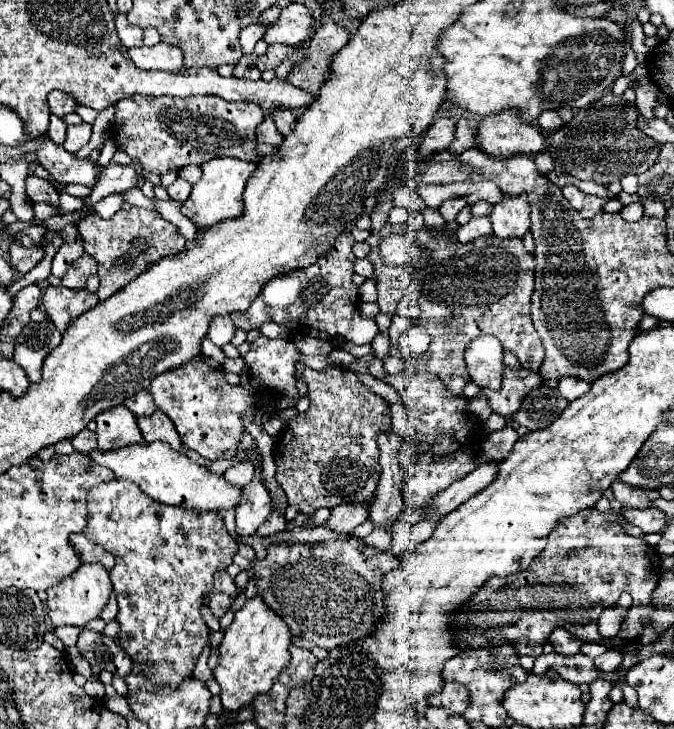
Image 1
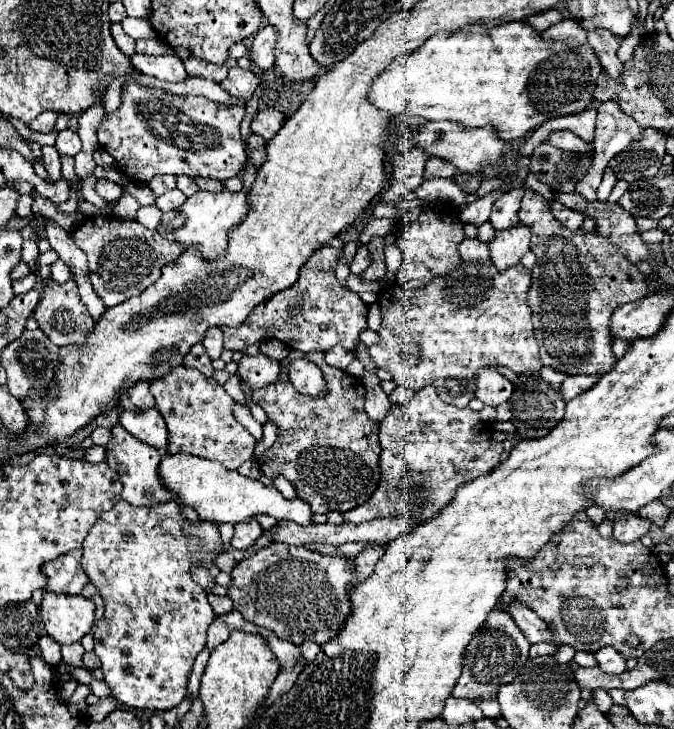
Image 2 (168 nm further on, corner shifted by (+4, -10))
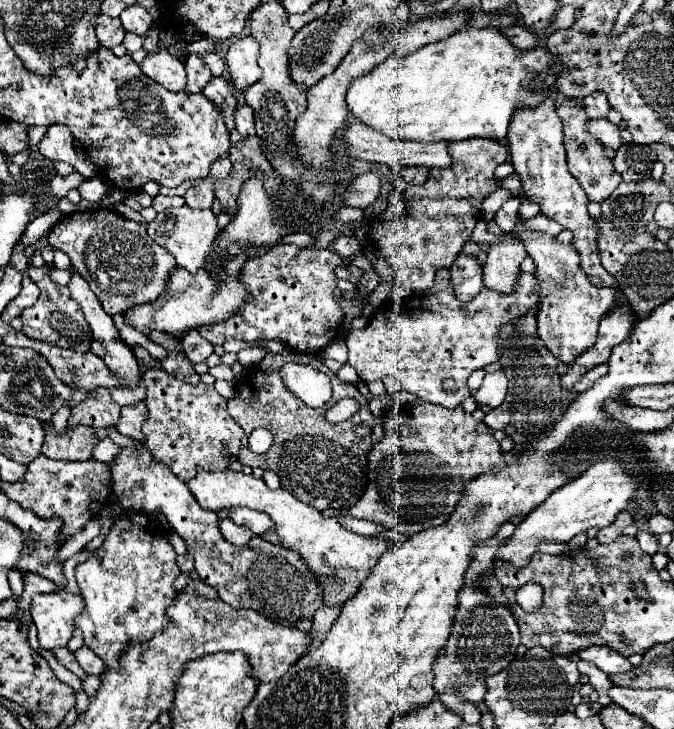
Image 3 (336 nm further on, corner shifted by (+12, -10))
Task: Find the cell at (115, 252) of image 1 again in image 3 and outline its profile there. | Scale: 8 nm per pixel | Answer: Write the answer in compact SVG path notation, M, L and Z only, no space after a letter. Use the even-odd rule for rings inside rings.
M108 207L78 211L64 217L50 229L48 243L70 257L74 271L90 285L108 315L156 301L168 287L170 273L176 267L172 255L150 239L146 227L116 215L116 211Z

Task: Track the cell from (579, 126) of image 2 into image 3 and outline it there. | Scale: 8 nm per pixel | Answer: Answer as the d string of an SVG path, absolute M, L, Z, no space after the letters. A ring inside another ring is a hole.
M596 119L588 125L588 131L594 133L606 147L612 147L614 151L618 151L624 145L624 139L620 135L618 125L612 125L608 119Z

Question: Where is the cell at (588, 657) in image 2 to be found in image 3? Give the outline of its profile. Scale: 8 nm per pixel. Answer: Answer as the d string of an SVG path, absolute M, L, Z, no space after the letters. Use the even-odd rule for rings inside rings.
M579 659L577 661L577 667L580 673L584 673L584 675L590 677L590 683L592 683L592 687L594 687L596 693L598 693L598 703L600 703L602 707L608 707L608 705L612 703L610 697L606 695L608 689L612 687L610 679L608 679L608 677L606 677L606 675L604 675L593 663Z

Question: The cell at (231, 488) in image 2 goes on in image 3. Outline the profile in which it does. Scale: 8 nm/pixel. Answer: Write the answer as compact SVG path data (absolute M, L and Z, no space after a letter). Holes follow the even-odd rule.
M198 469L198 475L188 483L188 489L198 499L200 507L220 511L234 505L244 505L256 511L264 511L276 527L280 527L280 541L286 549L294 549L300 553L300 559L312 569L316 575L316 581L322 587L322 599L328 607L344 605L364 583L364 579L372 573L372 567L378 563L384 551L394 547L388 539L378 537L362 537L352 531L348 531L344 525L338 523L336 517L324 517L322 511L314 509L308 503L298 501L290 491L286 489L268 489L264 479L256 479L254 475L236 473L236 471L220 471L220 473L206 473L204 469Z

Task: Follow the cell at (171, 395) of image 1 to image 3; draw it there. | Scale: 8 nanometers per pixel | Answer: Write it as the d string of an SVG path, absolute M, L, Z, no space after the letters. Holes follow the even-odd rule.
M150 367L142 375L146 383L148 419L142 425L146 449L154 459L164 463L178 479L188 481L196 467L204 471L226 471L242 447L242 427L228 415L226 399L214 385L190 385L168 375L160 367Z

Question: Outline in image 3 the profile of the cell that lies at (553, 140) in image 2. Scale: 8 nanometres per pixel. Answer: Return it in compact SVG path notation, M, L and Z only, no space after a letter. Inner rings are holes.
M574 99L568 107L560 105L558 115L560 115L562 125L564 125L564 147L566 147L566 153L568 153L568 169L570 169L570 173L580 181L580 185L586 191L590 201L602 203L608 195L612 195L612 191L618 187L622 177L614 171L612 159L606 157L604 145L596 139L596 135L590 135L586 131L586 123L590 119L588 119L588 115L584 111L582 101Z

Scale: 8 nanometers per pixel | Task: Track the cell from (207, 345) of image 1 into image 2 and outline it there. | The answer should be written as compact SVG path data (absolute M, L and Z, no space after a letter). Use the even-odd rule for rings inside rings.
M196 343L192 347L192 351L184 357L184 365L186 367L194 367L198 371L202 371L204 375L214 375L214 367L212 367L212 361L208 359L208 353L204 351L204 345L202 343Z

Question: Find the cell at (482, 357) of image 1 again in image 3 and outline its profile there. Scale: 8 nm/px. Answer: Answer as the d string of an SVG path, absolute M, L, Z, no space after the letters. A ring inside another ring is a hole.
M496 371L496 373L486 373L482 387L478 389L478 393L474 393L474 399L478 403L488 403L490 407L498 407L508 391L508 379L504 371Z

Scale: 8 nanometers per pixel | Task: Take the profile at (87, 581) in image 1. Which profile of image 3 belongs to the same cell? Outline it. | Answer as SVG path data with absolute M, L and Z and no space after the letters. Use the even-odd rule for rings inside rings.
M66 589L32 597L32 619L38 629L42 649L64 647L74 631L74 617L84 609L84 601Z

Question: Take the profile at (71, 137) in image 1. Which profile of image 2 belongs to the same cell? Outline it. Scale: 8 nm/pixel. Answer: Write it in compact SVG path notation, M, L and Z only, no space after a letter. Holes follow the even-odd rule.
M66 129L66 131L58 133L56 149L60 155L76 155L80 151L80 147L82 147L82 143L80 143L80 137L76 131Z

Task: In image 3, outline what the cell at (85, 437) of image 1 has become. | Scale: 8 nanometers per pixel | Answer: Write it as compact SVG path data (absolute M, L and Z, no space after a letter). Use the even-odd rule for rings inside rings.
M102 439L94 449L94 459L100 463L112 463L112 459L116 459L118 453L120 453L120 447L116 443L112 443L110 439Z

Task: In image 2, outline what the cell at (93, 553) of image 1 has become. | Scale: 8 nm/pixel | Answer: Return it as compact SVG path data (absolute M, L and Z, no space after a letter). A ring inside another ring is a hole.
M74 549L54 561L44 563L42 571L48 575L46 591L68 593L68 595L82 593L84 585L88 585L90 579L88 575L84 575L80 559L82 559L82 551Z

